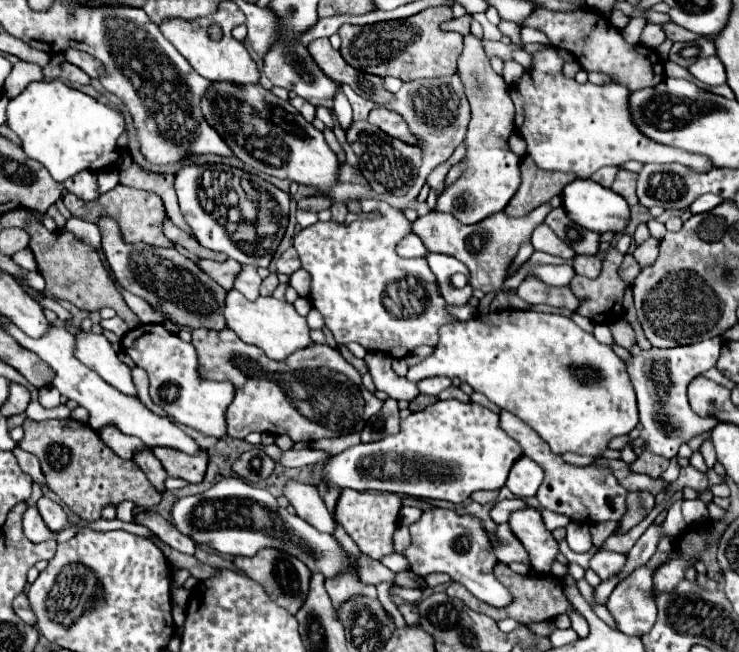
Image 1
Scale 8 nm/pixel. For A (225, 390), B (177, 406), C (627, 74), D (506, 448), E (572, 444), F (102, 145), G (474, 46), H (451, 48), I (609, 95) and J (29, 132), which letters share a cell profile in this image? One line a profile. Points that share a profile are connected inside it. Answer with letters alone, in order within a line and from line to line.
A B
C
D
E
F J
G
H
I

